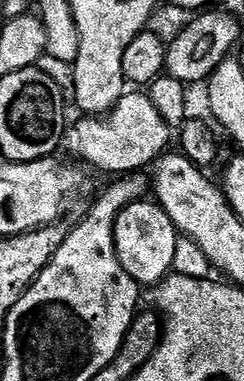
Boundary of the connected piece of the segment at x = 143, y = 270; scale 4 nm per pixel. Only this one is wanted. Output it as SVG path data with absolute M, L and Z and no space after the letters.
M151 199L135 201L116 215L116 253L126 274L137 285L155 286L173 271L177 241L174 222Z

